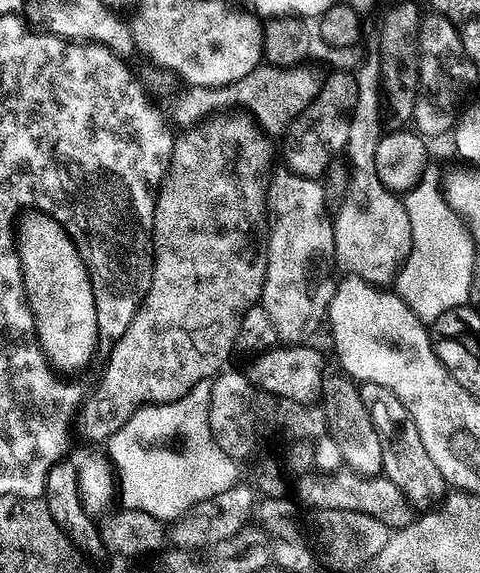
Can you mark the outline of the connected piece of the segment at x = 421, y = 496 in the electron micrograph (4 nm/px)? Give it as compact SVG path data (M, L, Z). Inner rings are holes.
M366 382L360 386L362 404L366 404L366 412L370 412L370 420L374 420L374 432L378 432L378 444L382 444L382 474L398 484L402 492L412 501L413 507L432 508L445 497L446 483L442 472L434 465L430 452L426 452L426 444L422 444L422 436L418 432L418 424L406 412L406 404L390 392L390 388L382 388L382 384Z

